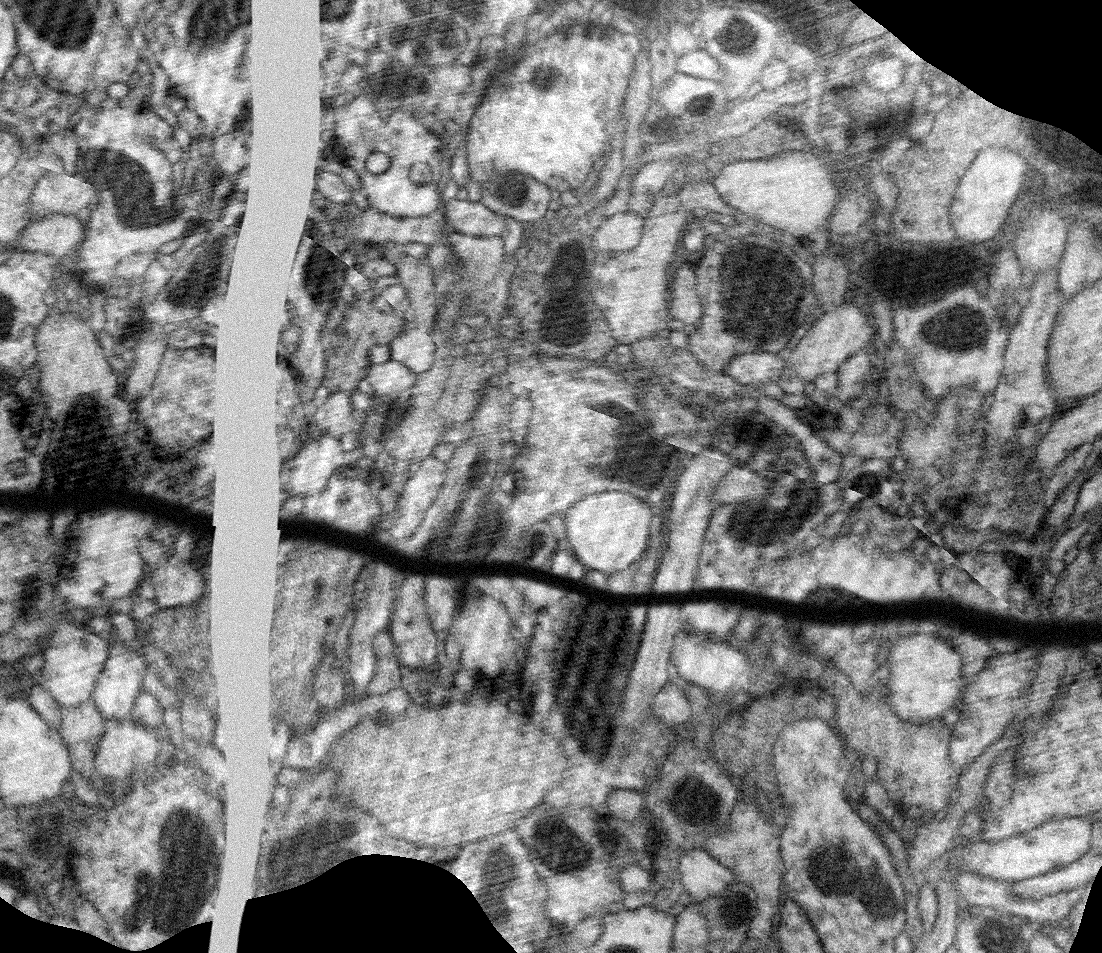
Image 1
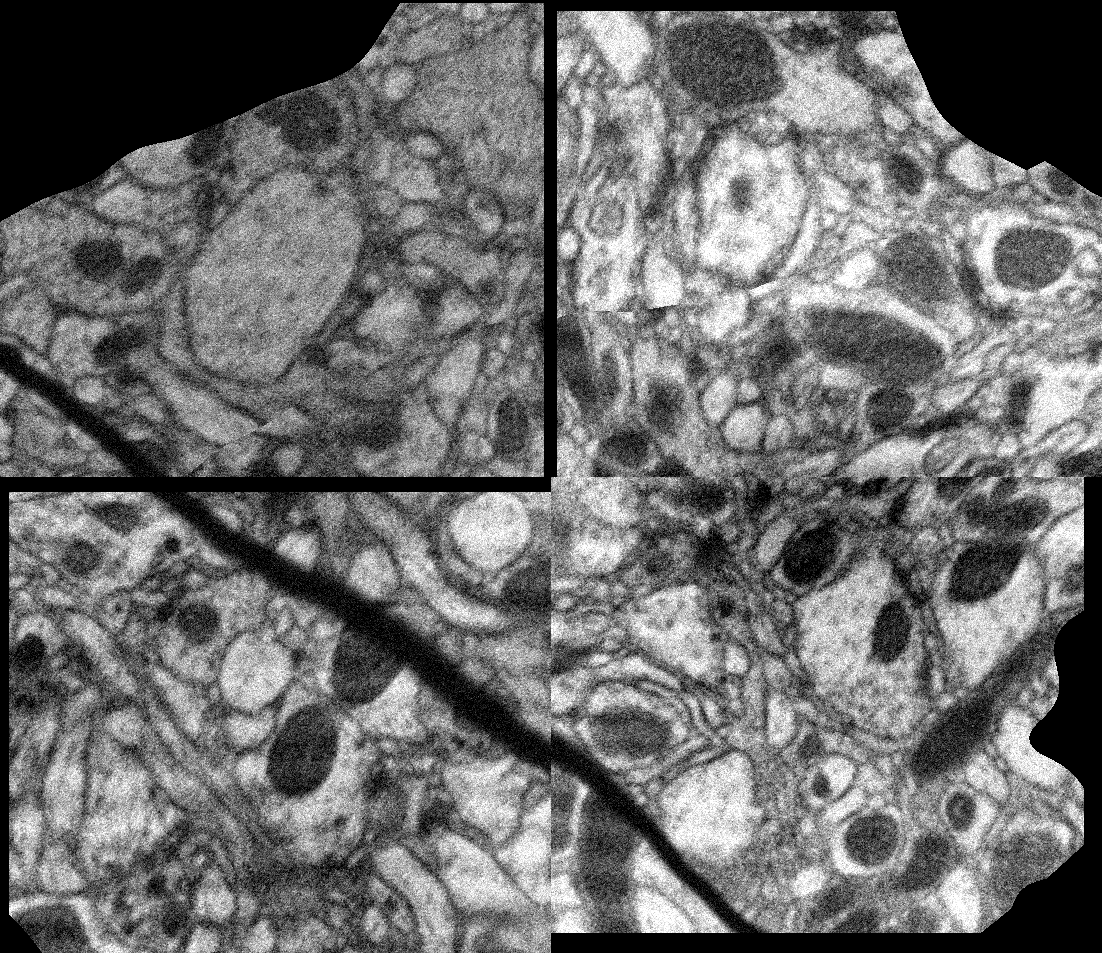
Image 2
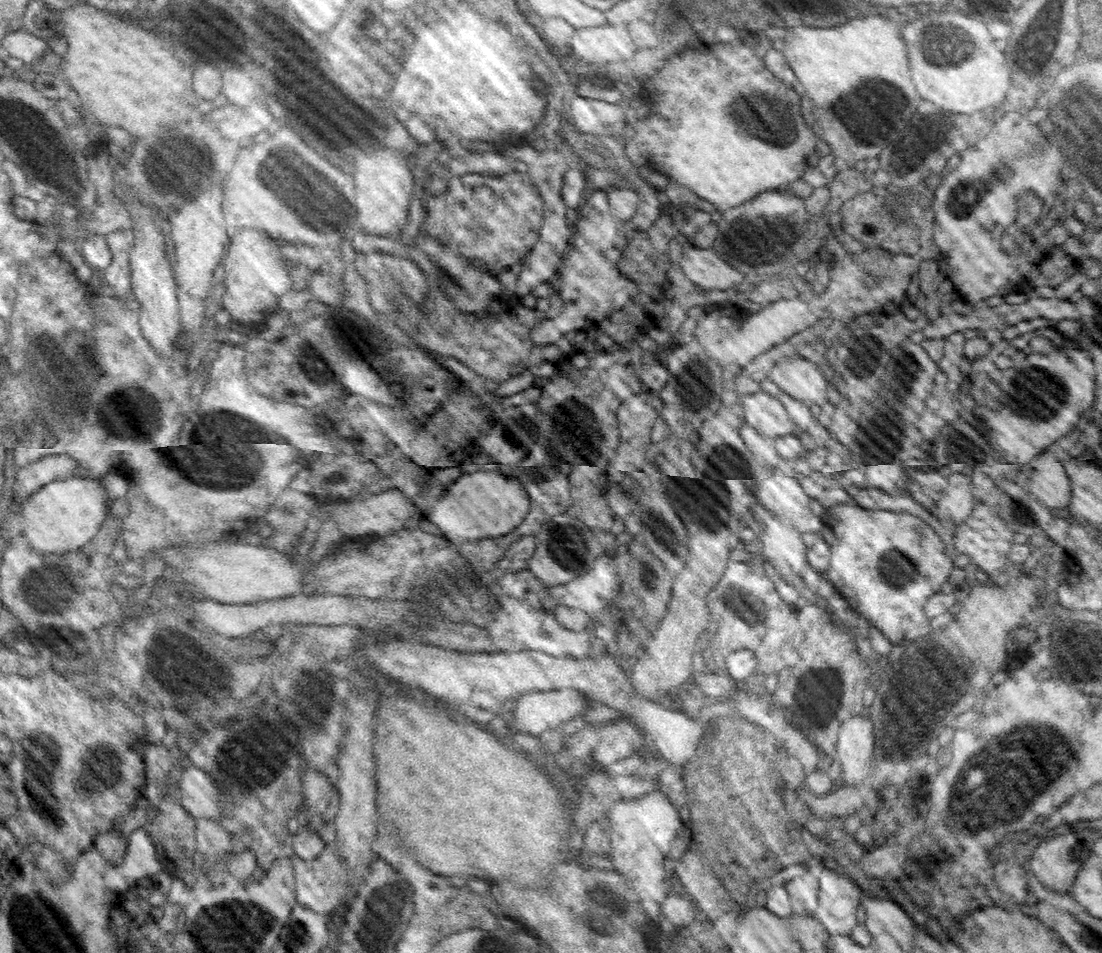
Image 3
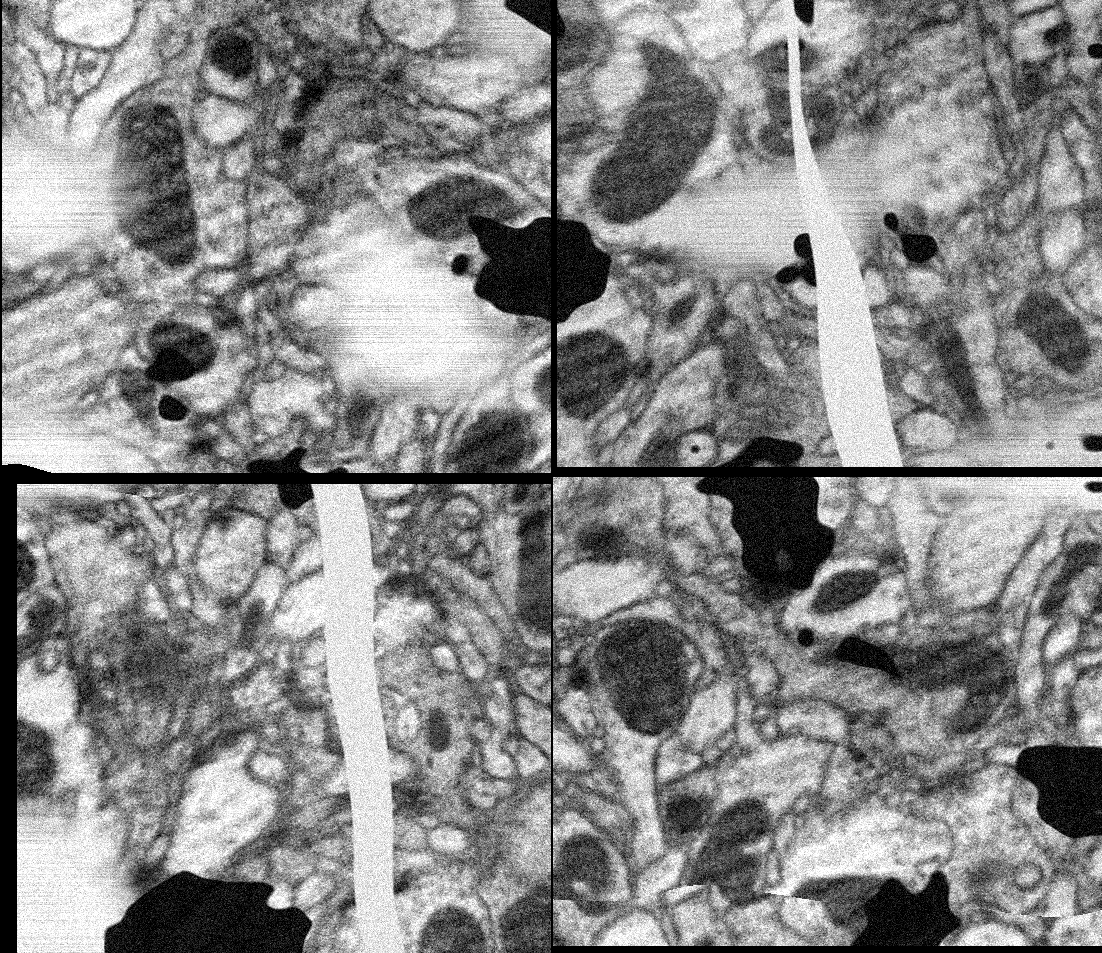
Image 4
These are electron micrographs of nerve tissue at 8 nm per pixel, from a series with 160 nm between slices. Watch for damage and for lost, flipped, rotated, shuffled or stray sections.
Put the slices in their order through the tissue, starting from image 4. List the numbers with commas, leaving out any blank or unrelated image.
4, 1, 2, 3

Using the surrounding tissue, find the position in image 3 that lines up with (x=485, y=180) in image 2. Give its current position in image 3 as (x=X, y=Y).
(x=699, y=761)

